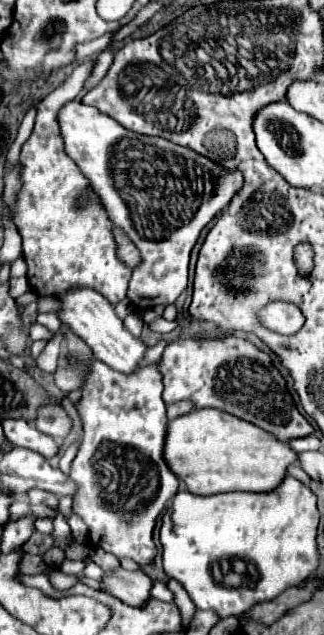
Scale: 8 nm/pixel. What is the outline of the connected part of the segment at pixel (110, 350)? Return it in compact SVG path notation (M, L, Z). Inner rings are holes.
M74 287L54 299L58 299L62 303L62 311L56 313L60 323L66 325L72 333L76 333L94 351L96 359L100 359L108 367L112 367L116 371L124 371L124 373L132 373L138 367L138 363L142 361L144 351L148 347L144 345L142 339L132 337L124 329L122 321L114 313L114 307L108 303L108 299L104 295L100 295L92 287Z

